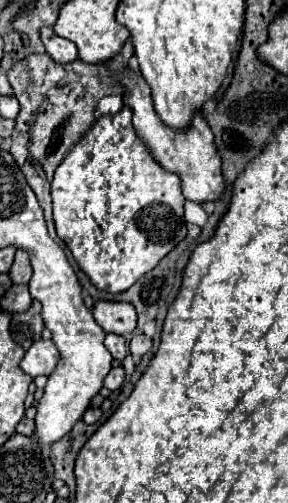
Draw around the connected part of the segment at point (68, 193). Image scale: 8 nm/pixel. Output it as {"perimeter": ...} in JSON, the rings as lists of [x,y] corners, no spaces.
{"perimeter":[[[125,106],[117,114],[107,114],[95,120],[91,130],[75,144],[75,148],[65,156],[65,160],[55,170],[51,182],[53,196],[53,220],[57,236],[67,244],[79,268],[89,276],[89,280],[111,294],[125,292],[141,276],[151,272],[161,258],[165,258],[175,244],[179,244],[185,234],[181,180],[177,174],[163,170],[155,164],[145,144],[133,130],[131,110]]]}

